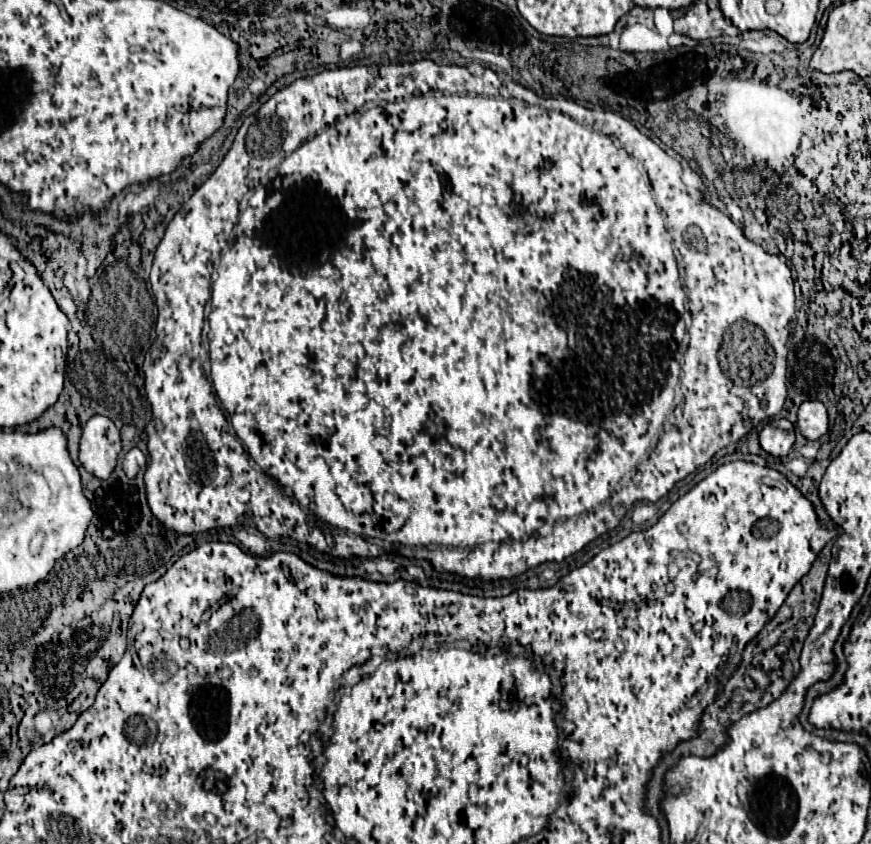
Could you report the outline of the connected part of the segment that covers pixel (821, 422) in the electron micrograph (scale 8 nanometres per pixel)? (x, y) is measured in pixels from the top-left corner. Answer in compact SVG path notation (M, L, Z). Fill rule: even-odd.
M819 400L803 402L797 414L797 428L807 440L819 440L829 428L825 406Z

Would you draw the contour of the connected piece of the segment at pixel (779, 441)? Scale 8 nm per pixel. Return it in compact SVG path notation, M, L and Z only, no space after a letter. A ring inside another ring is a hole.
M767 424L759 434L761 448L771 456L781 456L781 458L787 456L793 442L795 442L795 432L793 430L787 432L787 430L781 430L781 428L771 426L771 424Z

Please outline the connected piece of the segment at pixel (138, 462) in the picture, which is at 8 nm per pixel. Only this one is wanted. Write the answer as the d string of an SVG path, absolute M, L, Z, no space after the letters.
M131 448L123 458L123 470L129 478L135 478L135 474L145 466L145 456L139 448Z

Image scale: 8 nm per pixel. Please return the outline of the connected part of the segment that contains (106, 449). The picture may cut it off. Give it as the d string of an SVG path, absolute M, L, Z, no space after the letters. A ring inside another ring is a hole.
M93 416L87 420L81 444L79 460L97 478L109 478L117 458L121 454L121 438L117 426L107 416Z

